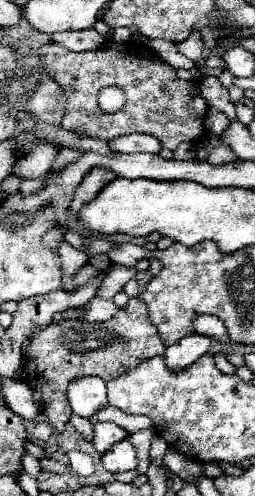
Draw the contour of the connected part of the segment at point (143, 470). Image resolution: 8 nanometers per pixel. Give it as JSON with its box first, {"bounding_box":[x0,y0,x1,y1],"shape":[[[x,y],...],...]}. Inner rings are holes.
{"bounding_box":[127,430,155,474],"shape":[[[141,430],[130,434],[127,438],[134,445],[138,455],[137,472],[139,474],[146,474],[149,467],[149,449],[155,431]]]}

